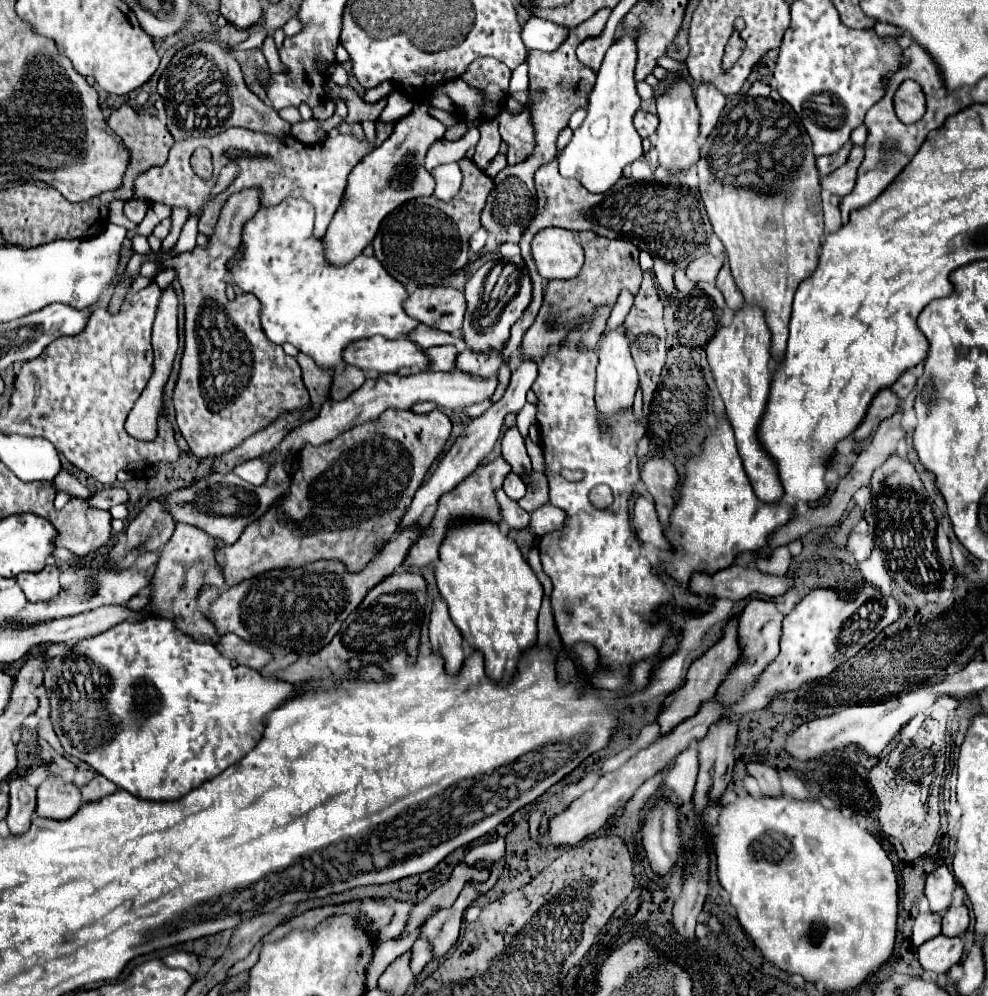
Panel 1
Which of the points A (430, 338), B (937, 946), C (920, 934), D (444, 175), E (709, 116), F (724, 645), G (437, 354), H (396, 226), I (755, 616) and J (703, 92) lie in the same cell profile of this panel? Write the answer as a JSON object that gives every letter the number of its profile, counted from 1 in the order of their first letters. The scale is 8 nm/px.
{"A":1,"B":2,"C":3,"D":4,"E":5,"F":6,"G":7,"H":8,"I":9,"J":5}

